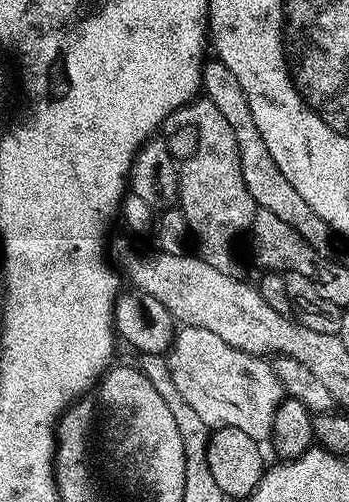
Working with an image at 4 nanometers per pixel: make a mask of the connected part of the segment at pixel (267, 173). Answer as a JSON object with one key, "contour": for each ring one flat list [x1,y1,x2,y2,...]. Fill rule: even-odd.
{"contour":[[216,59,209,60,206,60,201,67,203,97,223,114,223,119,227,119,227,124,235,135,235,143,239,143,239,163,243,171,243,183,247,183,247,191,251,191,257,206,273,212,278,219,283,219,283,223,287,223,291,179,285,178,283,171,279,171,275,159,271,159,271,151,267,151,267,143,263,143,263,135,259,135,259,127,255,127,251,107,247,107,247,95,243,95,243,86,239,84,239,79,235,79,231,67]]}

